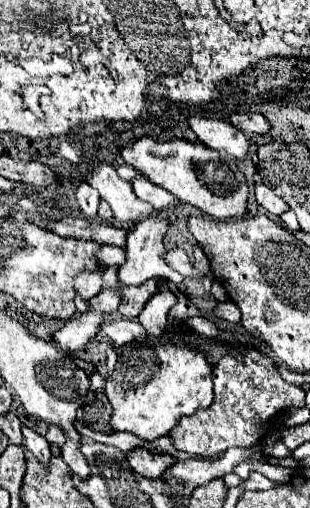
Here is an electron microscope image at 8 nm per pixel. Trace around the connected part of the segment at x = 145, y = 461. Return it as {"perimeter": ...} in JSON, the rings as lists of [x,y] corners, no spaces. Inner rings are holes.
{"perimeter":[[[134,447],[132,451],[126,453],[126,459],[138,475],[148,479],[158,479],[168,467],[172,467],[172,463],[178,461],[170,453],[154,453],[144,447]]]}

